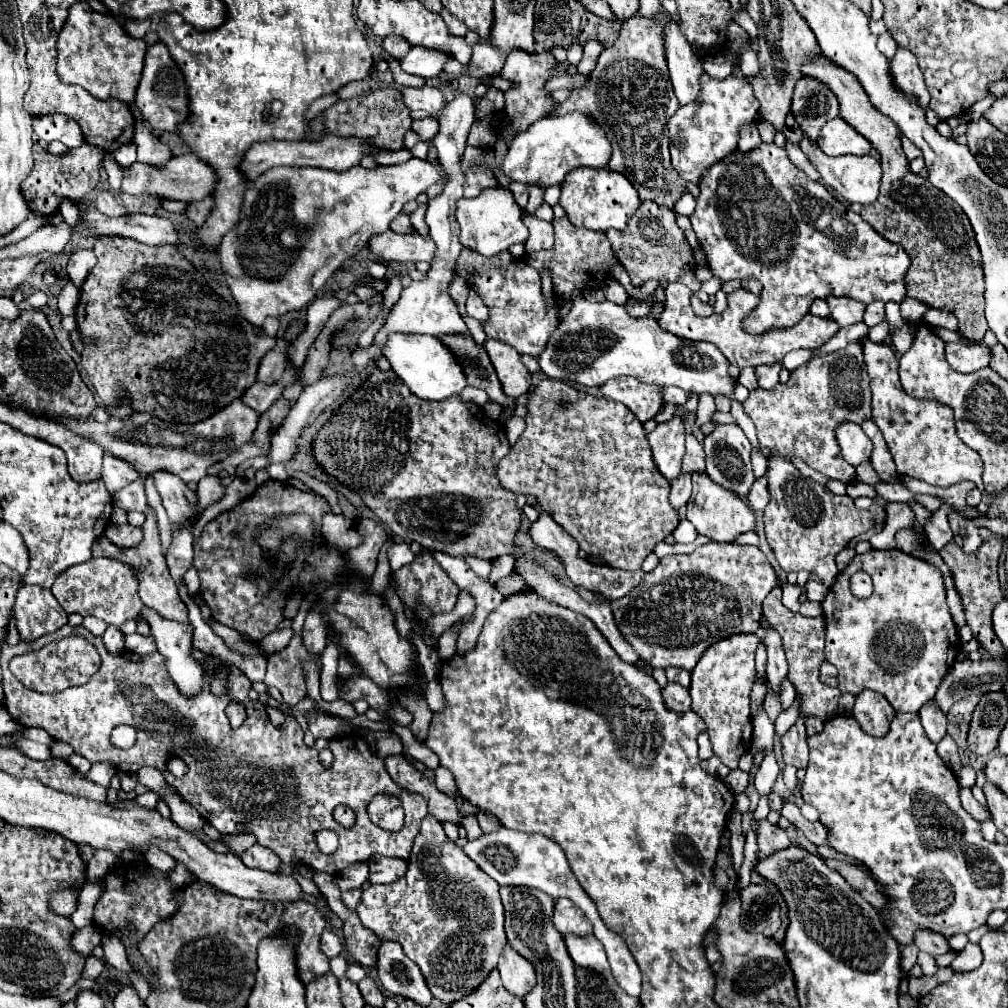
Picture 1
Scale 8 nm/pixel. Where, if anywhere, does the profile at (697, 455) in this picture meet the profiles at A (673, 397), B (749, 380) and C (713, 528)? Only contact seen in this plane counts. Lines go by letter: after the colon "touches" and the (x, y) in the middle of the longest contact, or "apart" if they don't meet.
A: apart
B: apart
C: touches (698, 472)

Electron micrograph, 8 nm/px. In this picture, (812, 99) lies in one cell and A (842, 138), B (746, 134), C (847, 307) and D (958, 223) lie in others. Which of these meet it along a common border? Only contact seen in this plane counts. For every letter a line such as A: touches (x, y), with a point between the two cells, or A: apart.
A: touches (823, 125)
B: apart
C: apart
D: touches (828, 87)

